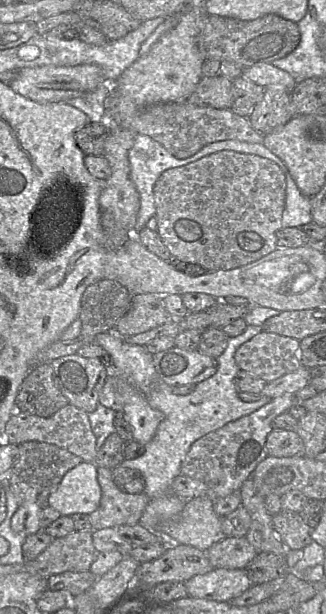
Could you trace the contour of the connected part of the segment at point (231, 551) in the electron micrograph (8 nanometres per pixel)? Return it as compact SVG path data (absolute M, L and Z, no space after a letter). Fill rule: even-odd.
M224 537L206 551L213 568L245 569L257 555L246 537Z

